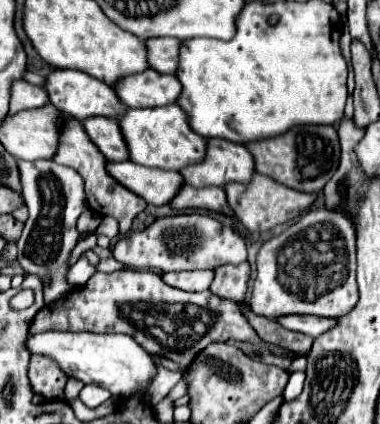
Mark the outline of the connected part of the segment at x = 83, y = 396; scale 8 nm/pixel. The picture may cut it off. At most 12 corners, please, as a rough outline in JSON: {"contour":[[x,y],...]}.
{"contour":[[85,385],[79,399],[87,407],[99,407],[109,399],[109,391]]}

